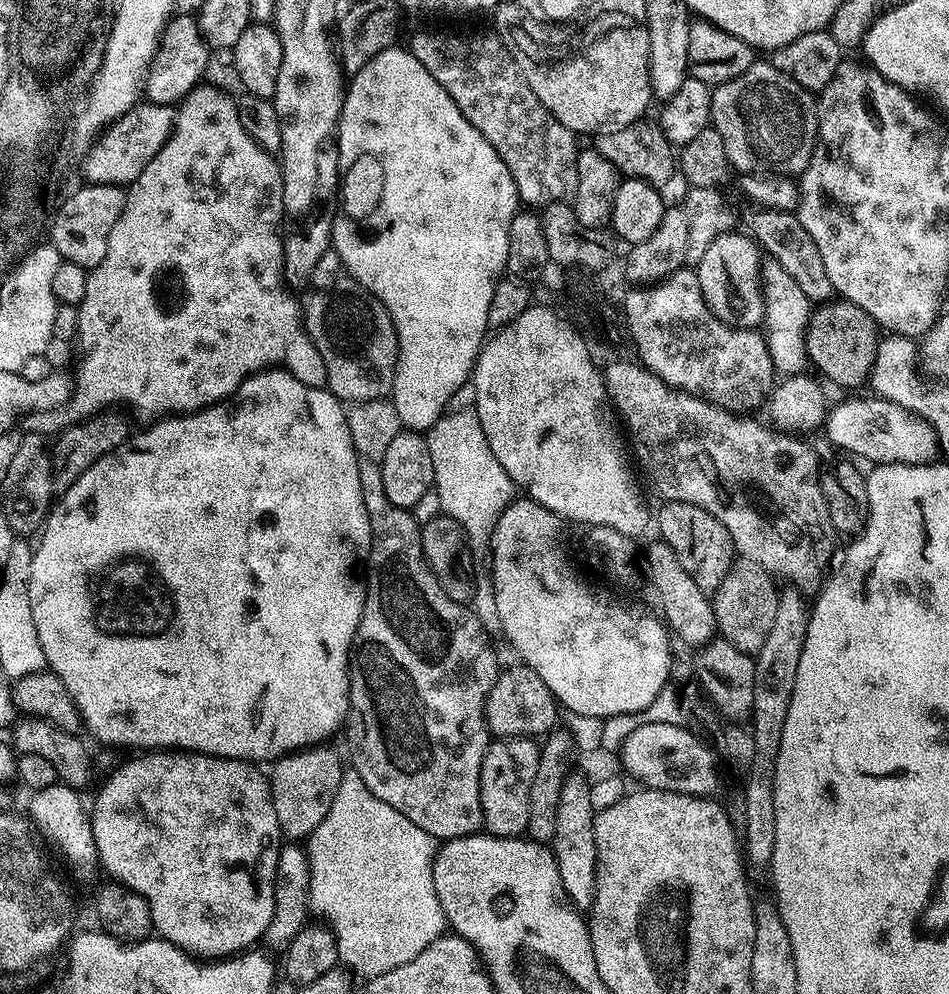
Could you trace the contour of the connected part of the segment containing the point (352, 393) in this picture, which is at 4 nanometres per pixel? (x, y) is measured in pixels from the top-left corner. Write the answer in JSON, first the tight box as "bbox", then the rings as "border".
{"bbox":[302,282,400,404],"border":[[[338,282],[332,288],[327,290],[309,291],[309,296],[302,300],[302,323],[308,337],[314,342],[314,346],[318,350],[318,354],[322,354],[322,362],[326,362],[326,378],[328,379],[328,391],[341,402],[351,402],[352,404],[361,404],[367,400],[383,400],[392,391],[392,383],[394,382],[394,374],[396,373],[396,360],[400,356],[400,343],[396,337],[396,327],[390,318],[390,314],[382,306],[382,302],[378,298],[374,298],[355,282]]]}

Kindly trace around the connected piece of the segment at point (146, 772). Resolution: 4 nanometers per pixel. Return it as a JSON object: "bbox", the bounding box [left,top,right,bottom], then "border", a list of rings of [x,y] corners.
{"bbox":[90,750,282,958],"border":[[[162,750],[149,754],[140,754],[137,760],[128,761],[118,769],[96,796],[96,806],[90,810],[92,833],[96,843],[96,859],[99,867],[109,872],[111,879],[123,884],[130,892],[137,892],[148,900],[152,927],[163,939],[177,944],[179,948],[197,958],[227,958],[251,949],[256,939],[267,933],[274,918],[276,905],[276,871],[278,854],[282,851],[282,833],[278,826],[278,814],[274,814],[272,789],[269,781],[259,772],[259,767],[243,760],[225,760],[223,756],[201,756],[183,754],[177,751]]]}

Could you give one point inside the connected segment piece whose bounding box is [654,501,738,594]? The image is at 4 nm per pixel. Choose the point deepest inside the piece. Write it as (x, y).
(703, 545)

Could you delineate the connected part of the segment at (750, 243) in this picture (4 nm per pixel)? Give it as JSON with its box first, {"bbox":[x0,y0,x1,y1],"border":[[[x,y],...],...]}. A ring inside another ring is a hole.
{"bbox":[694,230,765,329],"border":[[[733,230],[714,238],[694,271],[698,274],[698,286],[702,286],[702,298],[706,298],[706,306],[710,306],[719,320],[734,328],[759,329],[765,317],[760,260],[762,252],[751,235],[741,232]]]}

